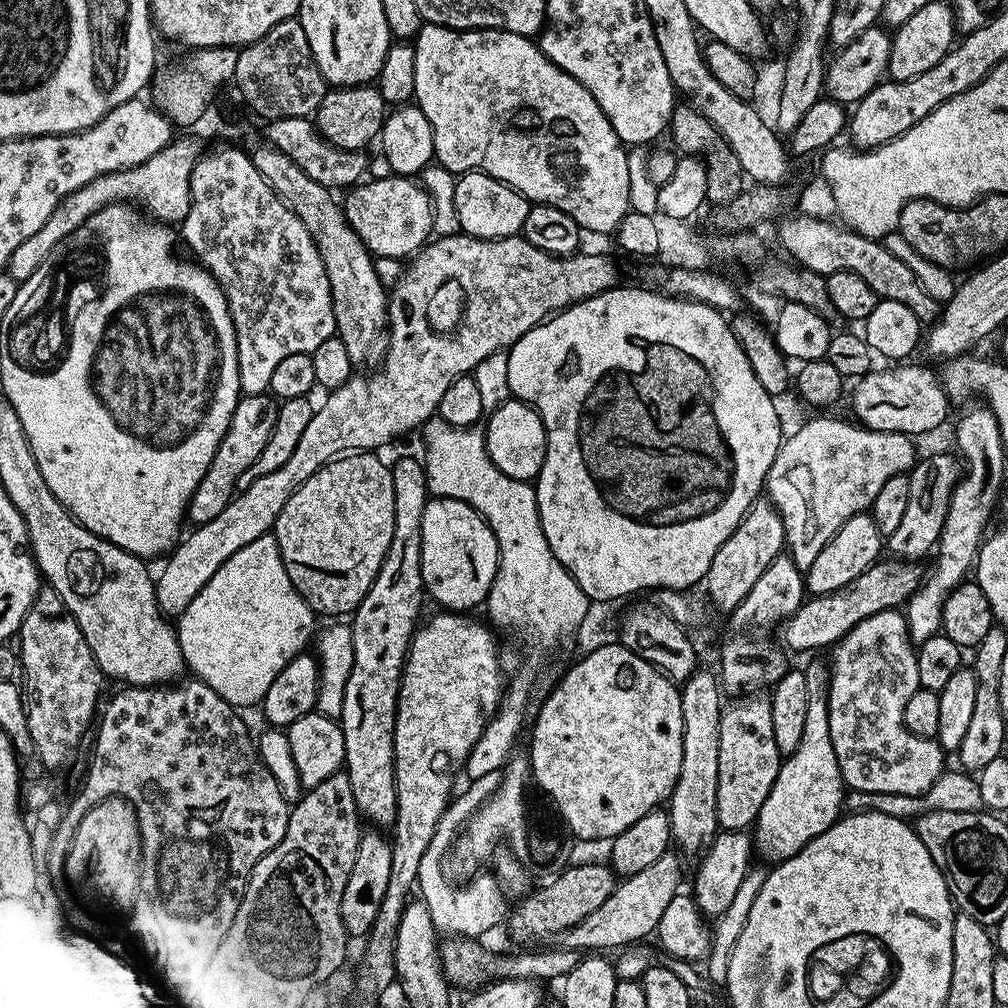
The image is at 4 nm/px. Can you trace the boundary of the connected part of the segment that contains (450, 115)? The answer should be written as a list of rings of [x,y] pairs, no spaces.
[[[425,23],[421,31],[414,37],[416,50],[416,95],[414,103],[430,118],[430,126],[434,130],[434,150],[438,154],[439,164],[461,175],[466,172],[479,171],[488,176],[518,189],[531,203],[552,205],[563,213],[570,215],[578,222],[583,231],[596,234],[615,233],[625,214],[630,211],[629,206],[629,162],[625,145],[608,127],[606,114],[600,112],[600,107],[594,101],[590,90],[582,86],[572,75],[560,71],[557,64],[552,64],[544,56],[544,51],[538,47],[532,38],[521,38],[513,32],[499,30],[442,30],[437,24]]]

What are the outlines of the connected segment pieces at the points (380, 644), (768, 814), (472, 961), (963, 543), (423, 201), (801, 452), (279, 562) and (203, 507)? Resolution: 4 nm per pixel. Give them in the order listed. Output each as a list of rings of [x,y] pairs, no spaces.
[[[404,456],[397,464],[391,465],[394,478],[394,538],[390,550],[378,570],[374,586],[362,598],[362,602],[350,620],[352,641],[354,642],[354,666],[350,666],[350,678],[346,678],[346,694],[342,698],[342,714],[338,723],[344,741],[343,771],[350,778],[350,790],[354,794],[356,810],[365,821],[377,820],[391,826],[396,823],[396,704],[400,700],[400,679],[404,673],[404,661],[412,646],[412,637],[421,623],[420,607],[426,601],[424,579],[422,578],[422,514],[426,510],[430,493],[423,463],[412,456]]]
[[[827,663],[812,664],[804,668],[804,673],[806,687],[810,689],[810,703],[806,705],[802,739],[798,741],[798,750],[781,763],[778,778],[774,778],[774,786],[770,786],[770,794],[766,794],[766,802],[762,802],[762,810],[754,825],[755,851],[771,862],[788,860],[798,854],[798,850],[840,819],[846,804],[846,785],[830,736],[830,668]]]
[[[450,936],[447,937],[448,940],[443,941],[443,948],[441,949],[441,960],[443,962],[443,970],[444,974],[447,977],[449,983],[453,985],[460,984],[462,986],[474,986],[473,988],[479,987],[483,985],[486,981],[489,981],[491,978],[493,979],[515,979],[515,980],[523,980],[523,979],[532,979],[533,981],[542,981],[544,980],[552,980],[556,978],[556,980],[561,979],[565,974],[569,973],[570,970],[574,970],[576,966],[578,966],[578,962],[580,962],[583,957],[583,951],[577,948],[566,948],[563,946],[555,946],[556,948],[548,948],[552,946],[546,946],[546,948],[540,952],[526,952],[526,953],[518,953],[514,956],[500,956],[498,957],[494,963],[489,959],[489,954],[484,950],[483,944],[479,939],[475,937],[464,937],[464,936]]]
[[[987,406],[972,408],[957,422],[956,444],[960,447],[959,455],[962,457],[962,475],[956,483],[956,489],[952,491],[940,542],[934,549],[936,565],[933,566],[929,576],[927,573],[923,577],[916,593],[906,602],[908,632],[916,642],[935,636],[941,631],[942,606],[948,595],[960,584],[965,583],[967,576],[964,575],[967,572],[969,575],[970,569],[975,565],[982,537],[989,531],[988,519],[992,516],[992,508],[994,512],[1001,491],[1005,487],[1006,446],[1000,437],[1000,427],[991,408]]]
[[[390,174],[381,180],[369,179],[359,186],[354,186],[345,196],[342,207],[348,224],[373,257],[388,257],[394,260],[411,258],[429,243],[433,235],[434,213],[432,200],[423,183],[406,176]]]
[[[816,414],[813,420],[808,420],[792,437],[785,439],[780,445],[778,454],[774,458],[774,462],[768,471],[768,479],[766,481],[766,496],[772,501],[772,505],[778,510],[778,514],[784,523],[784,538],[786,541],[787,555],[794,558],[794,562],[801,568],[806,570],[810,566],[814,566],[814,558],[818,558],[818,554],[822,554],[822,546],[826,546],[826,542],[830,542],[830,538],[834,538],[834,534],[838,534],[838,530],[842,530],[842,526],[846,526],[846,522],[850,522],[850,518],[854,518],[859,512],[868,512],[871,509],[874,498],[878,498],[878,490],[882,490],[882,486],[890,478],[905,475],[911,469],[912,465],[918,459],[918,453],[914,445],[913,437],[907,436],[904,432],[875,432],[863,426],[857,426],[851,419],[835,420],[834,417],[828,416],[832,414]]]
[[[269,534],[254,538],[250,546],[242,546],[238,554],[218,566],[218,574],[194,594],[194,600],[180,613],[175,629],[187,671],[195,679],[206,682],[210,690],[230,702],[233,708],[245,710],[251,704],[259,705],[266,690],[270,690],[270,682],[274,682],[284,667],[307,649],[304,647],[308,639],[309,644],[313,639],[312,619],[312,607],[290,582],[276,537]]]
[[[241,395],[238,406],[234,410],[234,418],[230,418],[230,426],[214,454],[214,462],[206,470],[202,482],[198,482],[198,490],[188,499],[188,511],[186,513],[193,525],[199,526],[210,522],[210,518],[218,518],[222,510],[232,501],[238,489],[236,483],[250,466],[266,450],[266,442],[270,442],[270,434],[274,434],[278,404],[271,395],[245,396]]]

